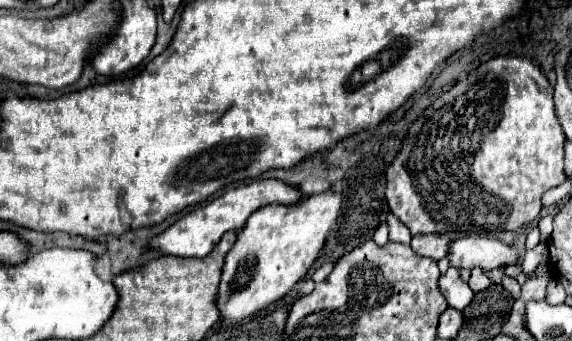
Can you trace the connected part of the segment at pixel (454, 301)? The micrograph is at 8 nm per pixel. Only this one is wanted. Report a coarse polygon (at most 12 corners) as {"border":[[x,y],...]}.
{"border":[[453,266],[441,274],[439,290],[447,304],[463,310],[473,290]]}

